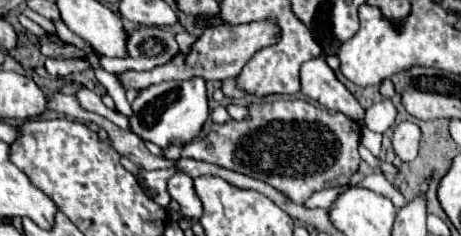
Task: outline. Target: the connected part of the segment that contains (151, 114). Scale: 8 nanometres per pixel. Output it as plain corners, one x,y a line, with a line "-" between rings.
194,77
188,81
164,81
140,91
132,101
132,115
128,121
134,135
158,145
160,149
166,149
168,145
186,145
198,137
208,117
210,109
206,97
206,81

